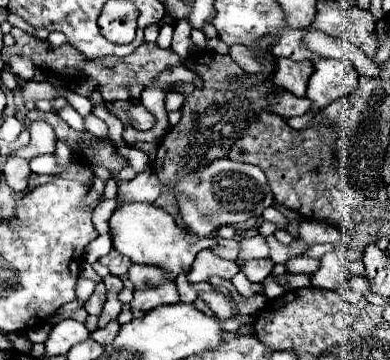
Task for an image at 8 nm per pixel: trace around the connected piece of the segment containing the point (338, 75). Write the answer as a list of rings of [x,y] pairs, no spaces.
[[[317,59],[315,73],[307,85],[307,97],[313,101],[313,109],[323,109],[339,97],[351,95],[357,87],[357,77],[357,71],[347,61]]]

